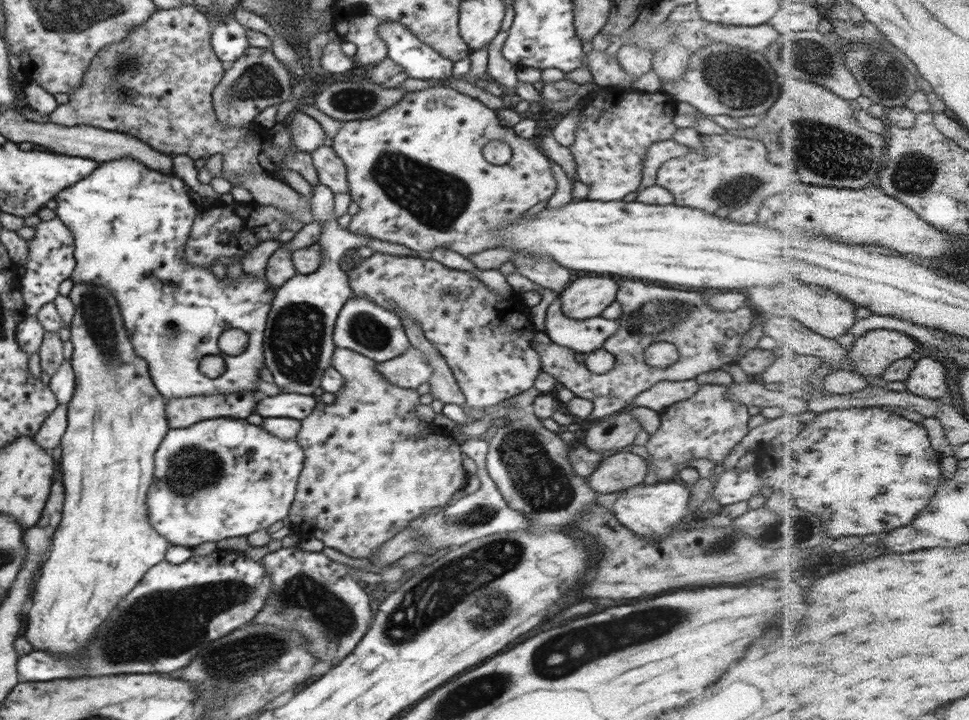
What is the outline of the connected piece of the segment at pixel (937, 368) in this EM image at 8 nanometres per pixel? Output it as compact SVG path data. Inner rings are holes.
M930 357L917 361L917 367L906 385L910 392L926 398L947 398L950 393L946 366Z

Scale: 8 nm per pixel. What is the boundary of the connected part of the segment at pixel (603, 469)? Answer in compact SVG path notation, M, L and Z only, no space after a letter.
M608 453L586 483L598 493L624 491L643 483L648 473L647 460L636 453Z

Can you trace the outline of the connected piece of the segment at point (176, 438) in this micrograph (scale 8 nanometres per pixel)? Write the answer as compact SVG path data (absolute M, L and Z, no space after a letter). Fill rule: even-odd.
M226 417L200 421L186 428L170 429L162 439L161 445L154 456L154 482L152 482L152 486L145 498L146 507L149 508L149 523L170 545L190 546L192 548L205 542L218 543L218 541L226 538L248 537L252 532L262 530L262 528L268 529L274 522L286 518L295 499L298 478L305 457L303 448L297 443L296 439L282 440L266 432L261 426L248 424L246 419L238 420L238 418Z

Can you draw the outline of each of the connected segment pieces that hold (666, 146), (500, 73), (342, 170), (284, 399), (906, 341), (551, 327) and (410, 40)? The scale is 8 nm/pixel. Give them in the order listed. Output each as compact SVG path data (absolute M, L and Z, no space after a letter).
M674 140L662 141L652 144L645 154L645 162L642 169L642 180L639 189L645 189L656 185L657 170L664 162L688 154L690 148L678 144Z
M510 29L499 32L498 36L489 44L487 73L490 75L490 78L494 79L496 84L504 85L508 88L509 94L514 95L516 93L516 85L518 84L516 75L518 68L507 62L501 53L502 44L506 42L508 32L510 32Z
M320 146L311 153L313 165L316 167L319 182L328 186L336 193L348 193L346 165L334 153L330 146Z
M279 393L275 396L261 396L254 413L265 418L293 418L304 420L317 405L312 395Z
M876 329L858 337L851 348L851 363L865 377L883 376L896 362L916 352L918 340L898 330Z
M556 297L547 308L544 331L558 346L587 354L602 349L605 340L619 329L619 319L596 316L576 320L567 317L560 308Z
M398 21L378 26L378 35L388 47L387 57L418 80L441 80L453 77L454 63L424 45Z

